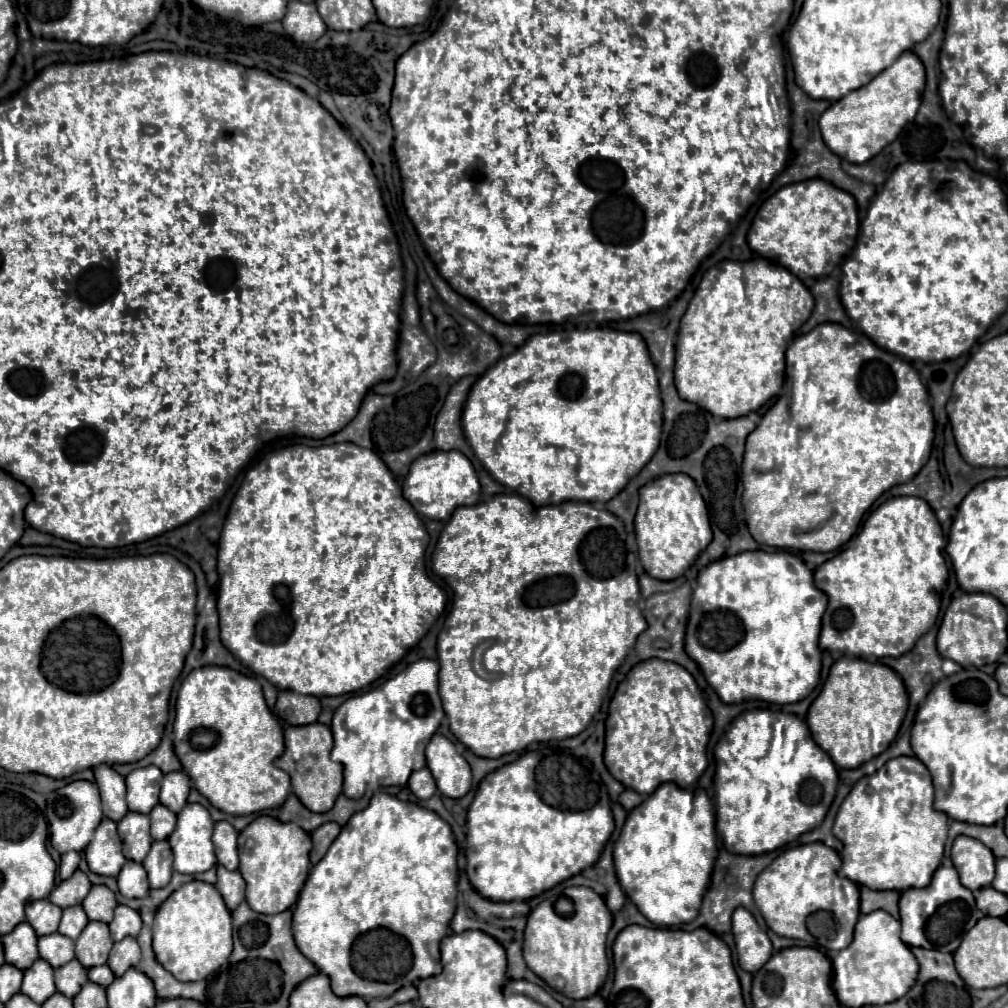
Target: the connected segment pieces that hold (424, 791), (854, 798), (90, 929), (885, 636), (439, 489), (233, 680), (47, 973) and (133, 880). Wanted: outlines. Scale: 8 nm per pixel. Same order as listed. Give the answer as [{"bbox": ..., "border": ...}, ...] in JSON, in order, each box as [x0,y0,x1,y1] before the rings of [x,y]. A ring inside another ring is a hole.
[{"bbox":[408,767,436,799],"border":[[[428,767],[414,771],[408,779],[408,787],[418,799],[430,799],[436,793],[436,781],[432,779],[432,773],[428,771]]]},{"bbox":[834,757,950,889],"border":[[[894,757],[876,773],[862,777],[840,805],[834,821],[834,835],[844,843],[838,875],[872,889],[926,887],[944,855],[950,821],[932,803],[930,773],[916,757]]]},{"bbox":[76,921,114,969],"border":[[[90,921],[76,939],[76,959],[80,959],[86,969],[106,963],[112,943],[114,941],[110,937],[108,925],[100,921]]]},{"bbox":[814,497,948,657],"border":[[[894,497],[876,507],[864,521],[860,533],[830,561],[814,571],[814,583],[828,595],[828,609],[822,619],[820,647],[842,651],[854,657],[898,657],[908,653],[916,639],[936,621],[940,611],[940,593],[948,579],[944,557],[944,535],[934,511],[916,497]]]},{"bbox":[404,451,480,521],"border":[[[432,451],[420,455],[404,481],[404,499],[412,503],[412,507],[428,519],[446,521],[450,519],[452,511],[462,505],[472,505],[480,501],[480,483],[474,473],[472,463],[460,451]]]},{"bbox":[174,665,290,815],"border":[[[206,665],[194,669],[178,689],[176,719],[174,719],[174,751],[188,773],[192,786],[204,795],[216,809],[230,815],[250,815],[276,805],[282,805],[290,793],[290,777],[276,769],[274,761],[284,751],[282,727],[264,701],[262,687],[252,677],[246,677],[230,667]]]},{"bbox":[22,959,56,1003],"border":[[[36,959],[36,963],[32,963],[28,971],[24,971],[22,993],[36,1003],[44,1003],[50,995],[56,993],[54,969],[44,959]]]},{"bbox":[118,861,150,899],"border":[[[126,861],[124,863],[122,871],[118,873],[118,889],[128,899],[148,895],[150,885],[148,885],[146,869],[142,867],[142,863],[136,863],[136,861]]]}]

